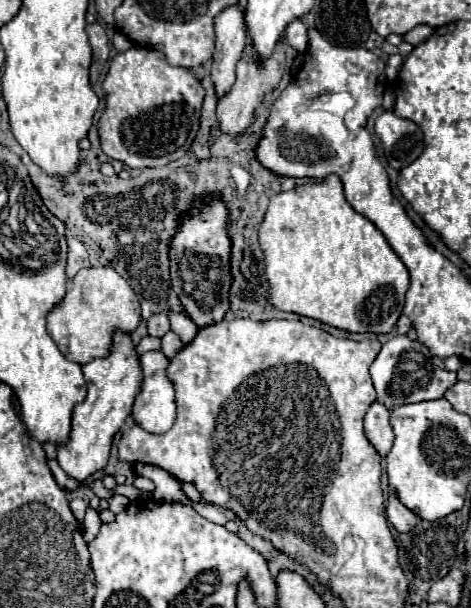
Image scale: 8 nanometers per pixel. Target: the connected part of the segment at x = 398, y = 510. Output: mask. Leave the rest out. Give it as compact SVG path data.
M391 495L391 499L389 499L387 519L389 519L389 523L391 523L399 533L409 533L409 531L413 531L415 525L419 523L419 517L417 517L415 513L411 513L395 495Z

